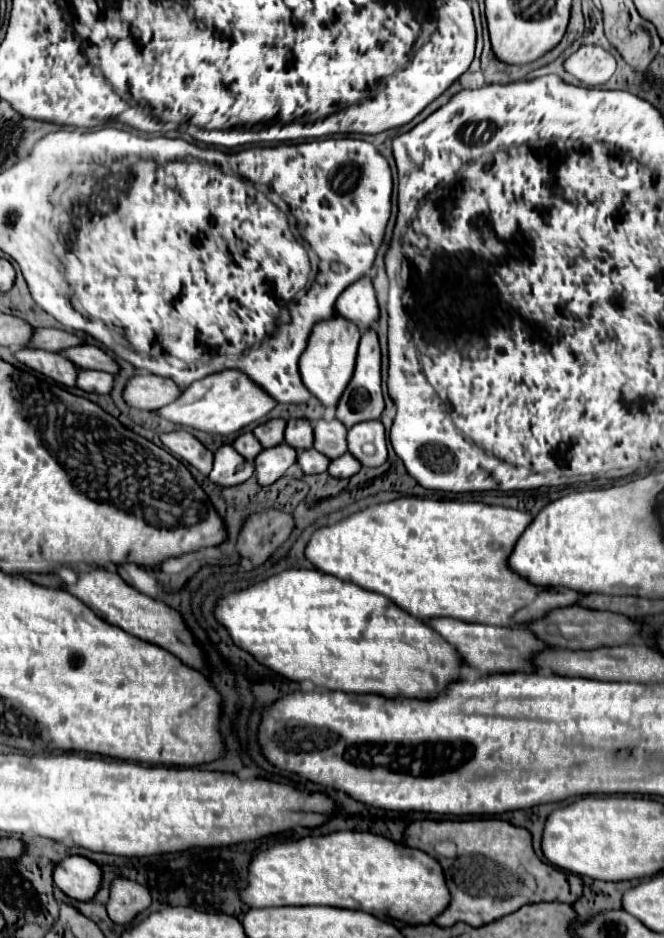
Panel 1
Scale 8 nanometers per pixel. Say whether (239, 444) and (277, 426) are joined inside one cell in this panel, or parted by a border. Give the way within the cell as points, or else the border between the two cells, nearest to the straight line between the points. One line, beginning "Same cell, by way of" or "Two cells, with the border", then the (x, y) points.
Two cells, with the border (253, 432), (253, 435), (257, 438), (257, 441), (259, 441), (259, 443), (263, 446), (263, 449)

